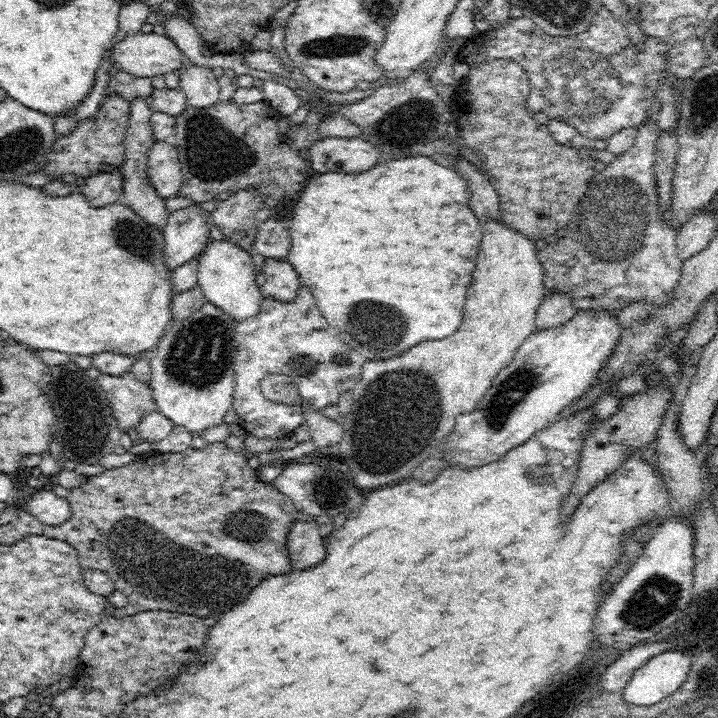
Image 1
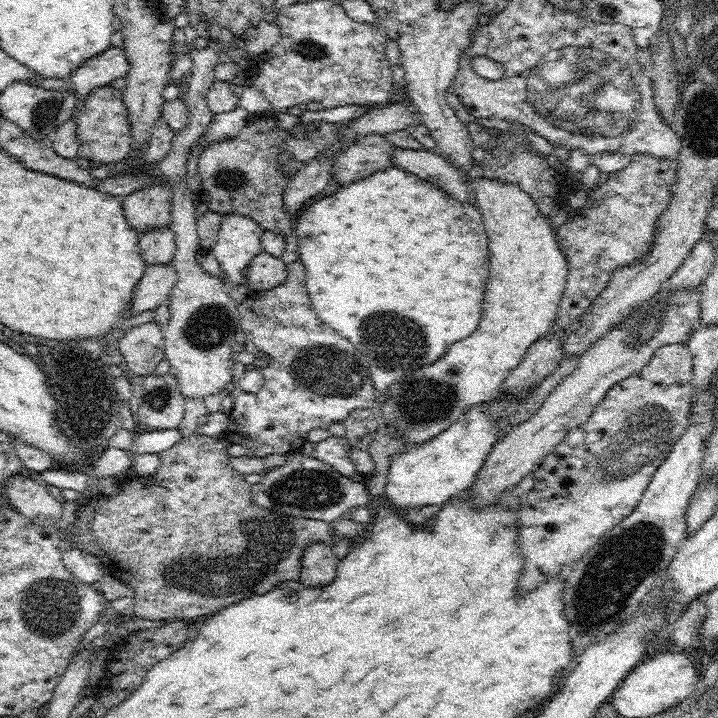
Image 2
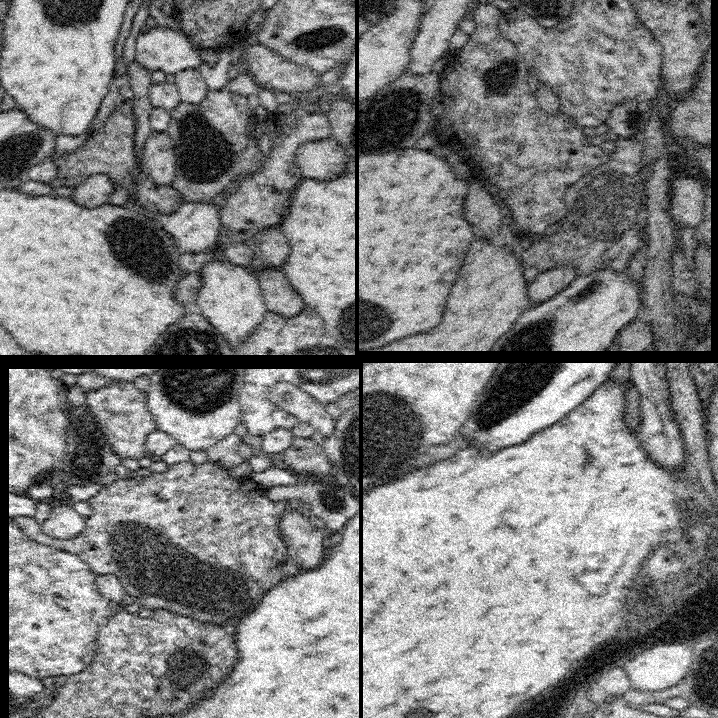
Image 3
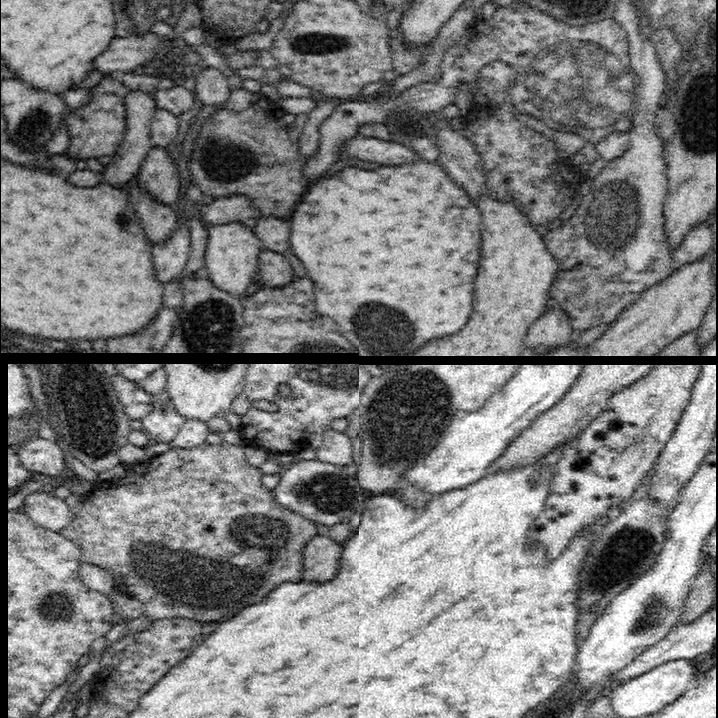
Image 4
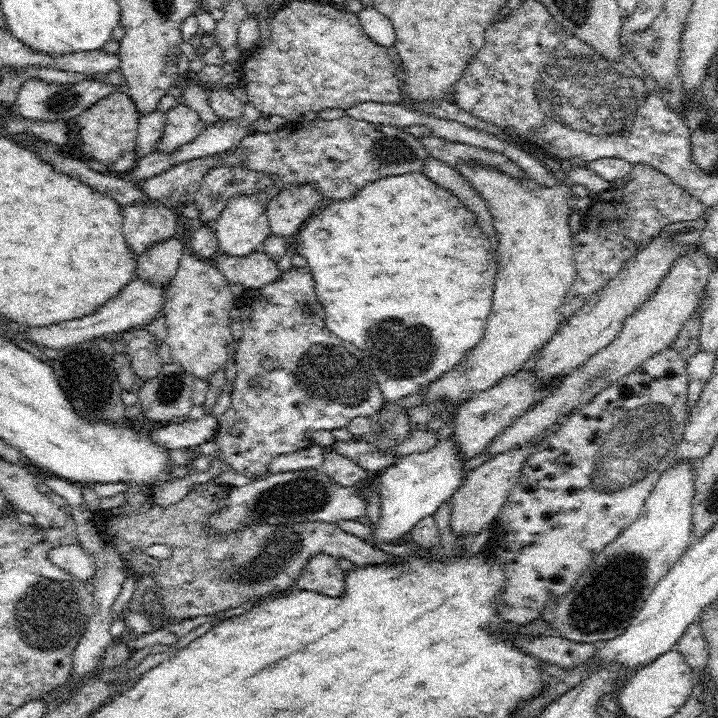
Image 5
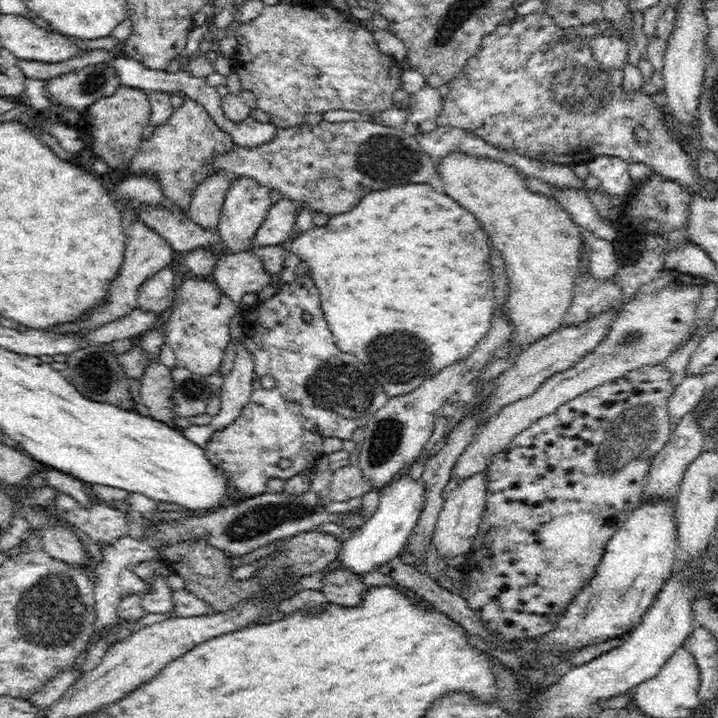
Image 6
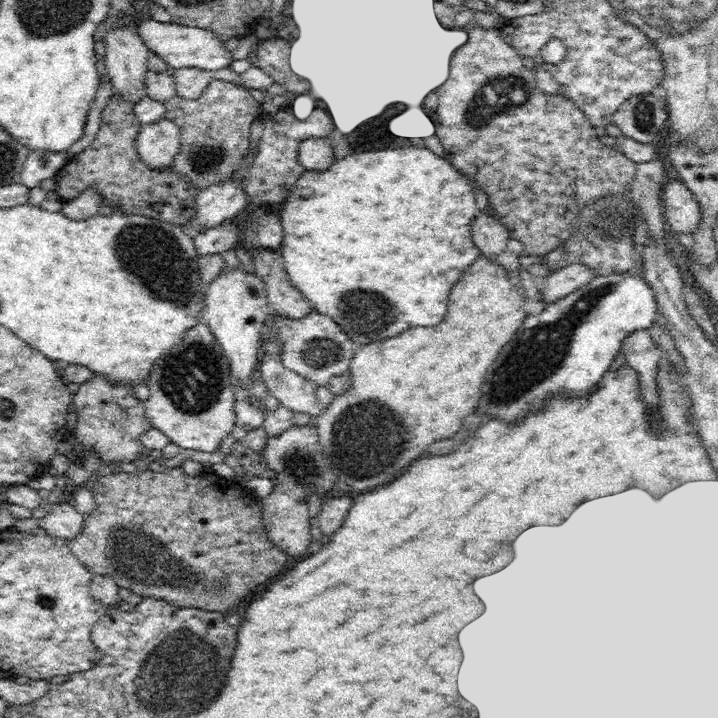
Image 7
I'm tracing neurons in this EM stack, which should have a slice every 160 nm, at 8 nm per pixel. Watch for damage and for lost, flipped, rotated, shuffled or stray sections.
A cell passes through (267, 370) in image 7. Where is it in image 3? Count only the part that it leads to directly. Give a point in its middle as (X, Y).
(306, 409)

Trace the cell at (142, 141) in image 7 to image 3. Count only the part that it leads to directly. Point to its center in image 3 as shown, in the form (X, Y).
(158, 158)

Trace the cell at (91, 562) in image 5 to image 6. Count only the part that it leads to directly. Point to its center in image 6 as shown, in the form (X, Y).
(61, 543)

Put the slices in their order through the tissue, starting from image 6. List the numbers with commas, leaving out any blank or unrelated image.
6, 5, 2, 4, 1, 3, 7

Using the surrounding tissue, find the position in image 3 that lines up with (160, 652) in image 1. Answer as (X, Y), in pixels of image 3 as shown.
(171, 656)

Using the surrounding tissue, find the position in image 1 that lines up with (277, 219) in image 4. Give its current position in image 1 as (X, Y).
(276, 225)

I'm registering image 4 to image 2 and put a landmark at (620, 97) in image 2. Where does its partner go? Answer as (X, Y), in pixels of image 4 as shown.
(618, 93)

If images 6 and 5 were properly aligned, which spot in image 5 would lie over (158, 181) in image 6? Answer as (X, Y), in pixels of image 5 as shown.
(155, 178)

